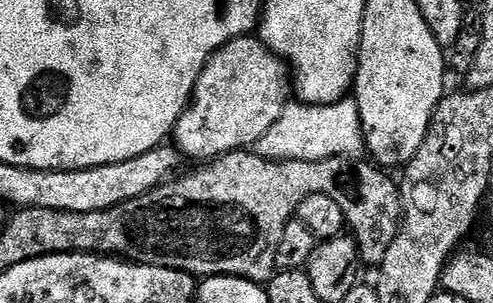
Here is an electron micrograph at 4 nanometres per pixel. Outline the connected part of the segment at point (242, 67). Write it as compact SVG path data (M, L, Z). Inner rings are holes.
M255 36L236 37L213 53L212 58L204 64L204 70L198 75L192 91L192 98L176 124L175 148L185 158L193 157L196 163L204 163L222 157L225 153L244 151L255 146L284 113L284 85L286 89L286 69L280 58L269 52Z

